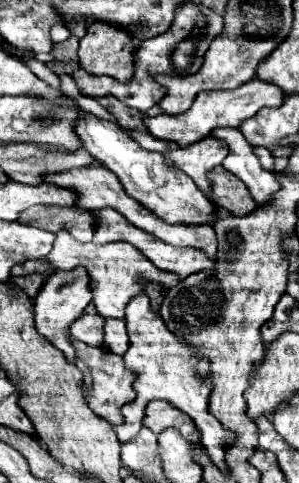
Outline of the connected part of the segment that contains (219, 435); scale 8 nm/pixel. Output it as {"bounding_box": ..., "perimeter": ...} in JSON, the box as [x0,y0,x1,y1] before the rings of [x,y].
{"bounding_box":[114,295,226,457],"perimeter":[[[146,295],[134,297],[128,307],[126,307],[126,327],[128,327],[128,337],[130,337],[130,347],[124,355],[124,365],[128,371],[136,373],[134,379],[134,389],[138,393],[136,401],[122,407],[124,423],[114,427],[116,435],[120,439],[130,439],[136,437],[142,425],[142,415],[144,409],[150,401],[162,399],[178,407],[180,411],[188,413],[196,427],[202,433],[202,445],[206,447],[220,447],[220,457],[226,455],[226,429],[222,429],[222,423],[208,411],[208,399],[210,399],[210,381],[206,381],[206,361],[202,357],[194,357],[198,349],[190,349],[190,345],[182,345],[174,333],[170,333],[160,319],[160,315],[152,313],[150,301]]]}

